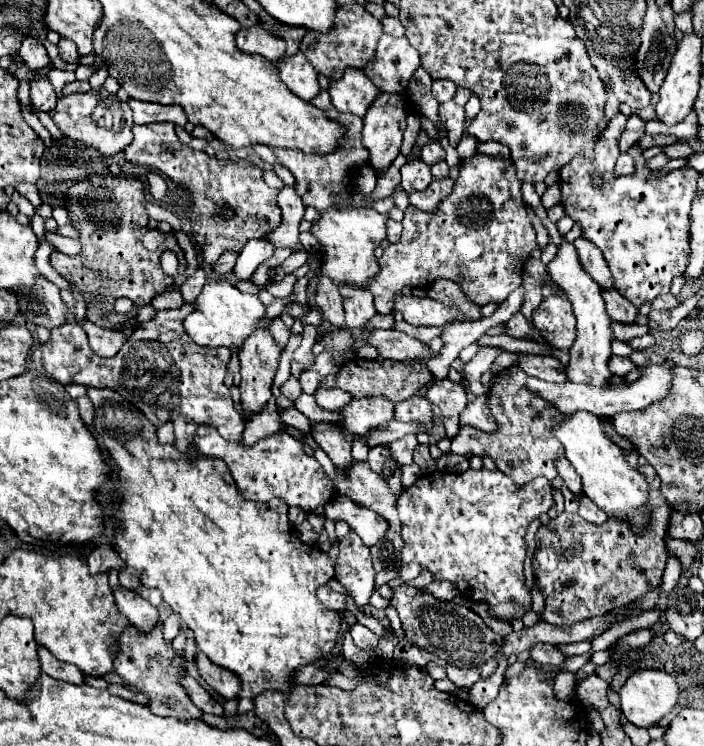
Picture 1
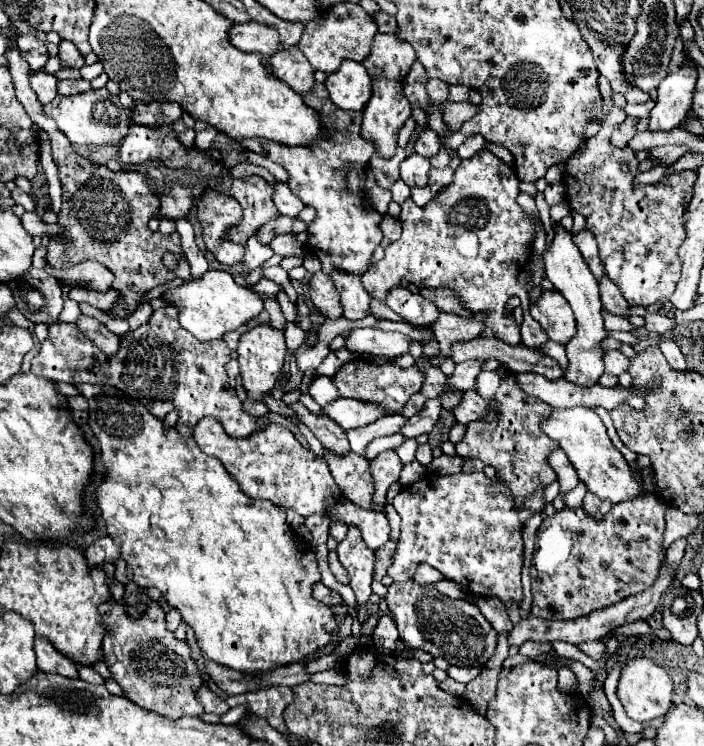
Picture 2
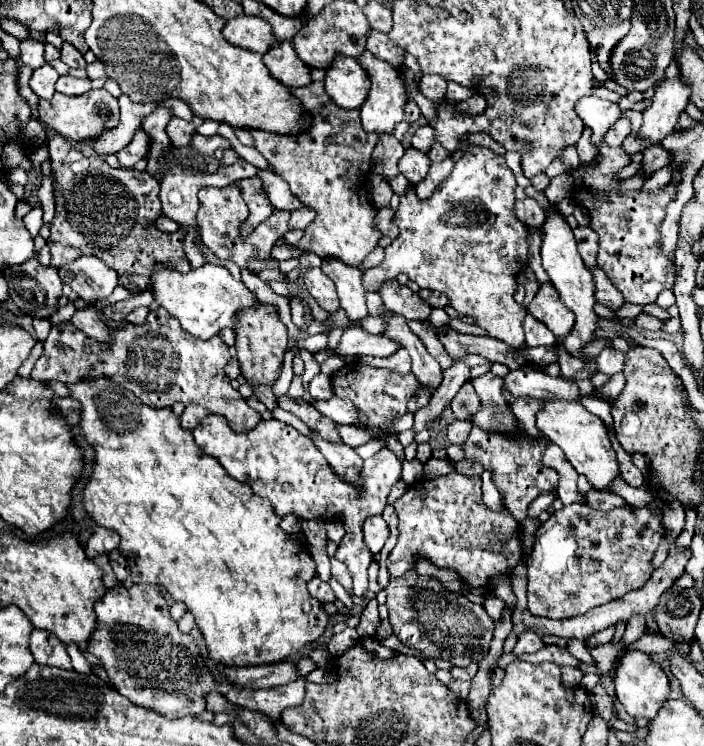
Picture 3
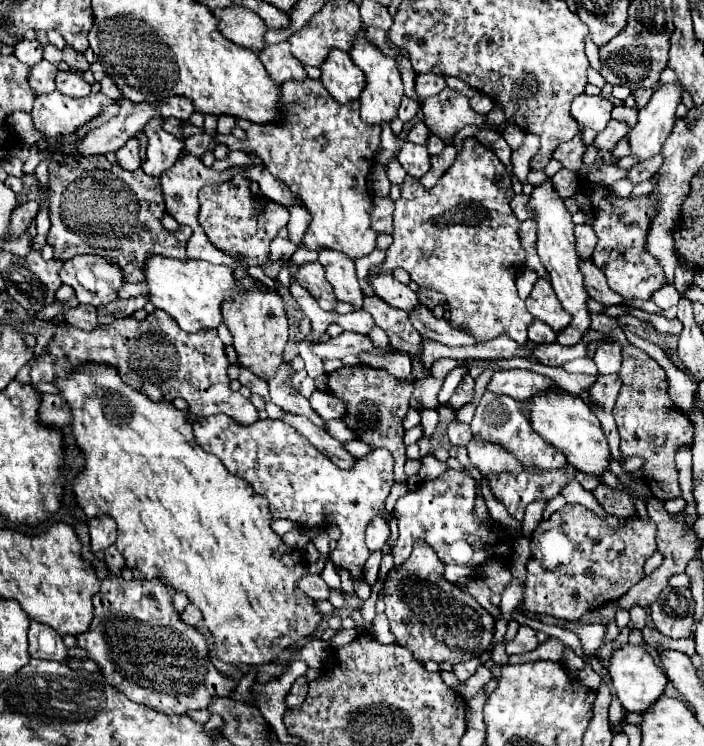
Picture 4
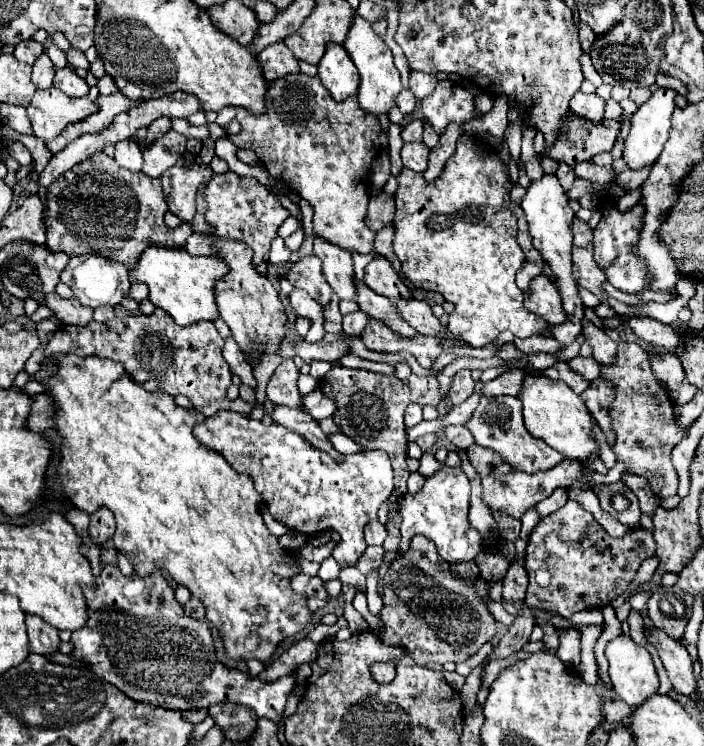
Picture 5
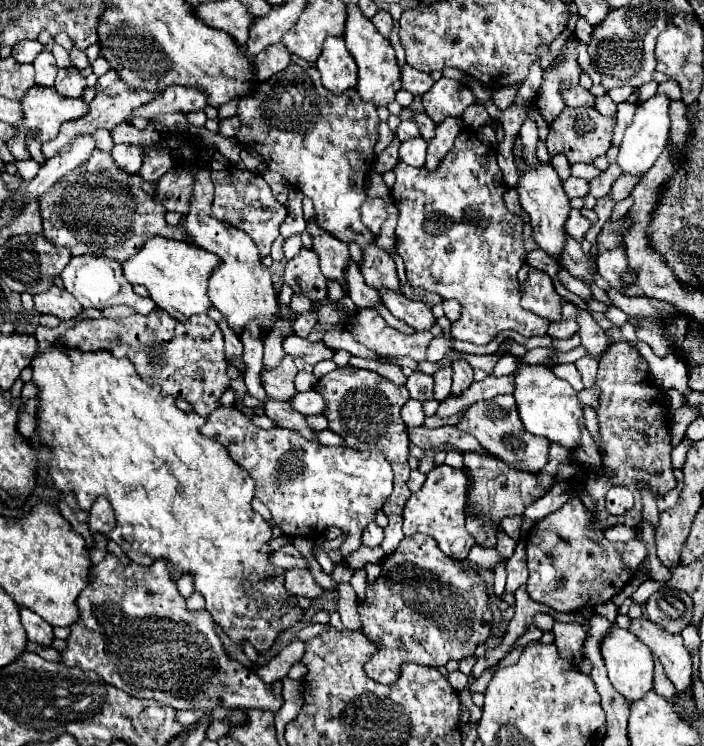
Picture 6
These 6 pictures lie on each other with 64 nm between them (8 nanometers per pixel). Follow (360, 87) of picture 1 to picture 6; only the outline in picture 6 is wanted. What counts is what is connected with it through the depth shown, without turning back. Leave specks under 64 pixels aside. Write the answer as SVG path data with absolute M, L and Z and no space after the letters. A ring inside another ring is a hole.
M328 36L324 42L324 52L320 54L316 68L322 74L322 84L332 94L342 94L350 88L356 88L356 62L348 56L344 40Z

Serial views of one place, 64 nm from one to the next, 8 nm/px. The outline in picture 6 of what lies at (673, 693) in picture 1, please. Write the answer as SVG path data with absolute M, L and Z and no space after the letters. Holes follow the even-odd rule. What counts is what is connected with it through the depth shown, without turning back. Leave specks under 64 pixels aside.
M616 628L604 642L602 642L602 658L608 668L608 678L612 686L628 700L636 702L640 700L646 692L654 688L654 660L650 648L644 646L630 630Z

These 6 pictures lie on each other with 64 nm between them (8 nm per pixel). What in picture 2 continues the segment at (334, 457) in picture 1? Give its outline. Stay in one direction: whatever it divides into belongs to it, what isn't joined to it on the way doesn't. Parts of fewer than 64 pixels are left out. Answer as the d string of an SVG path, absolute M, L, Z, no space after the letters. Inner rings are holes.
M298 402L292 404L292 408L298 412L300 420L314 432L314 436L320 440L320 444L328 452L332 452L336 456L344 456L344 454L350 452L350 444L348 444L346 432L342 432L342 428L332 418L328 418L326 414L314 416L304 406L300 406Z

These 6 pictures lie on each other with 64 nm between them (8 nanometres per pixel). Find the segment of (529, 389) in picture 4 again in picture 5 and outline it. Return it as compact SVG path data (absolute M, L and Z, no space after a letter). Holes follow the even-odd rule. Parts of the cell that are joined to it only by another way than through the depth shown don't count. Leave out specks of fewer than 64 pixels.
M508 370L502 376L490 380L484 384L484 396L500 396L500 394L508 394L518 398L520 390L522 390L522 382L526 378L524 370Z

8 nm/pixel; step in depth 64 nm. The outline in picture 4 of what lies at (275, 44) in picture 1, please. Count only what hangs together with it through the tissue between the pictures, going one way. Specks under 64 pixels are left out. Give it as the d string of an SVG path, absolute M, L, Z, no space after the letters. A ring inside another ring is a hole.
M232 6L224 12L216 10L214 14L222 20L222 34L230 42L254 52L260 52L266 46L264 34L268 28L264 20L260 20L260 16L256 16L252 10L244 6Z

